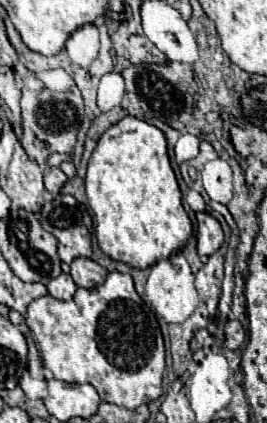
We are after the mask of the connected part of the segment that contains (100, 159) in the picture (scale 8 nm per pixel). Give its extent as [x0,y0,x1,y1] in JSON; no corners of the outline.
[85,117,193,269]

